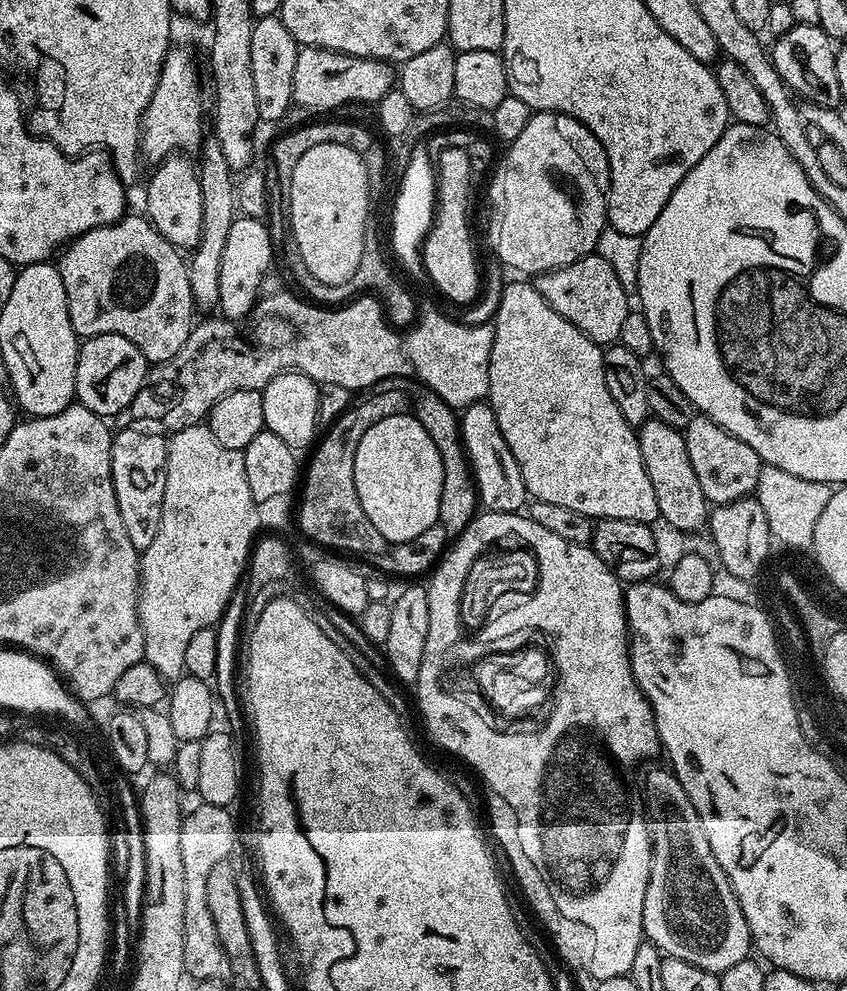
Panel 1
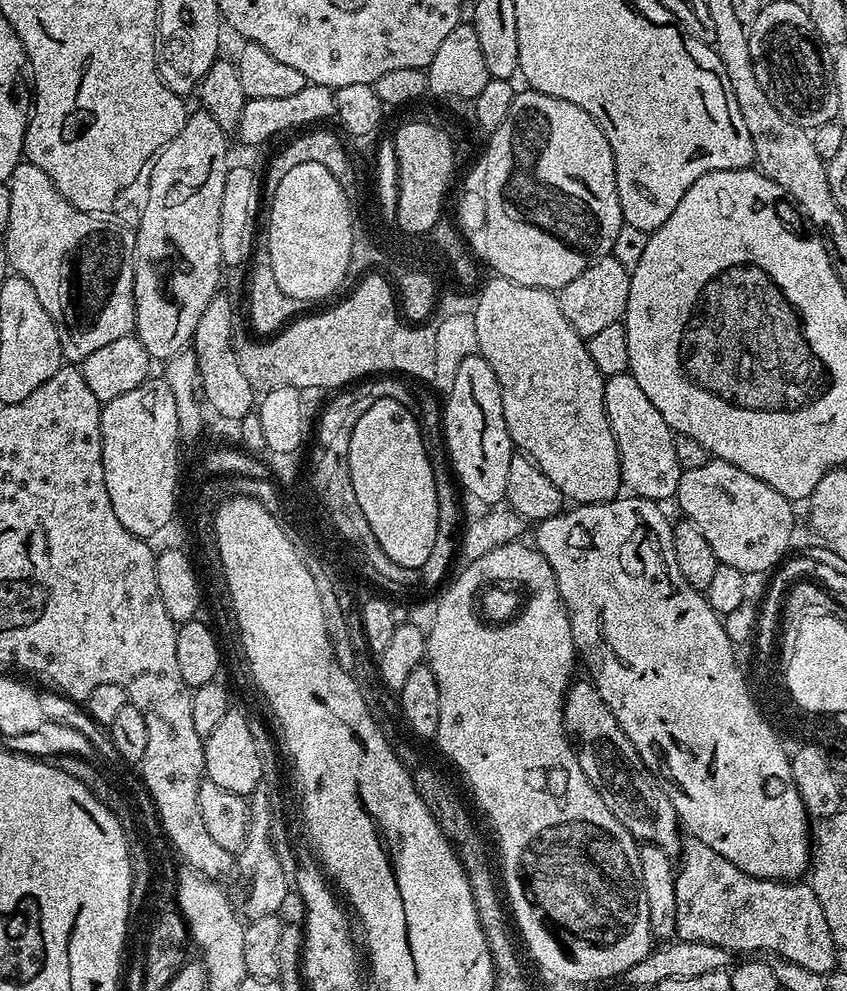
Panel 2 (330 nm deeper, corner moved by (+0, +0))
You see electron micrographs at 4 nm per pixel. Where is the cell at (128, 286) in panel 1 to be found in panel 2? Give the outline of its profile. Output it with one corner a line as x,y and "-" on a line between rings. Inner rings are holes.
21,162
8,179
10,190
10,222
2,233
6,242
9,269
15,275
26,278
38,294
38,302
56,324
60,350
68,362
85,360
94,350
106,346
118,338
133,335
136,330
136,307
134,306
134,236
131,231
111,224
100,214
78,210
38,170
38,166

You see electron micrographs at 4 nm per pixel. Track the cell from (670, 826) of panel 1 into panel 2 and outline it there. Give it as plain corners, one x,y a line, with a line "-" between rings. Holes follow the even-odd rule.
573,679
564,693
564,732
572,741
582,774
602,794
602,802
610,806
614,818
638,842
653,844
668,857
675,857
682,847
682,825
664,787
642,762
638,750
626,738
622,726
610,714
610,706
602,702
591,679

